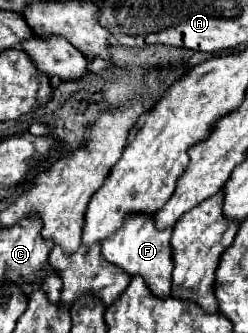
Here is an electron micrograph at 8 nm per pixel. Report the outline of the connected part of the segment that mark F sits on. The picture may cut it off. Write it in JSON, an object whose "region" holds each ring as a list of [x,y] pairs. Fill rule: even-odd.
{"region":[[[131,214],[125,218],[125,226],[105,238],[101,254],[105,260],[121,266],[131,276],[141,274],[155,296],[167,296],[171,292],[171,272],[173,258],[169,258],[169,234],[173,230],[157,230],[153,222],[153,214]]]}

